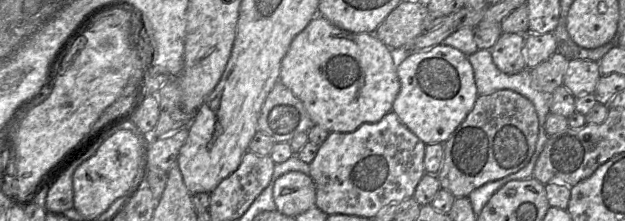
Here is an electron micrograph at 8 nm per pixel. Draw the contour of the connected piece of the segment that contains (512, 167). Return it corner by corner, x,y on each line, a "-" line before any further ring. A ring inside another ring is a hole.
508,89
478,96
472,110
443,144
443,164
437,174
440,188
456,198
468,197
484,184
518,172
530,161
538,139
539,120
532,102

